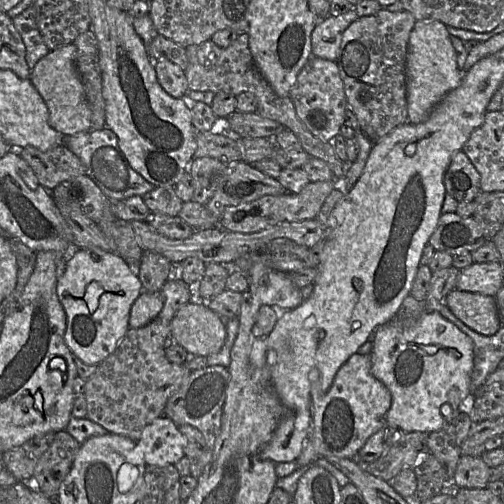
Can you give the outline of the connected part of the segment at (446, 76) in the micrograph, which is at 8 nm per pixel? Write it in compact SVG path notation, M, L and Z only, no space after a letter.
M417 20L409 37L405 65L407 86L407 122L426 121L433 109L450 91L462 82L462 71L457 66L457 53L447 26L438 20Z

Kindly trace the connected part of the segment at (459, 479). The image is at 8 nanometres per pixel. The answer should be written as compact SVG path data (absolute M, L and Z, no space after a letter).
M462 455L459 459L452 484L458 488L481 489L488 486L491 468L482 457Z

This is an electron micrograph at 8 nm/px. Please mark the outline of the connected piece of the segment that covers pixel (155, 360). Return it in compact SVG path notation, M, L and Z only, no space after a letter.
M159 318L141 328L129 329L115 351L99 363L84 386L87 418L109 433L127 436L135 442L143 429L164 415L170 396L191 373L186 364L169 362L165 356L164 341L170 335L170 325Z

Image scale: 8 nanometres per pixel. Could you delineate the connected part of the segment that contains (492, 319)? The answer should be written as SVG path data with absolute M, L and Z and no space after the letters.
M454 289L445 298L445 305L465 325L486 336L501 327L495 296Z

